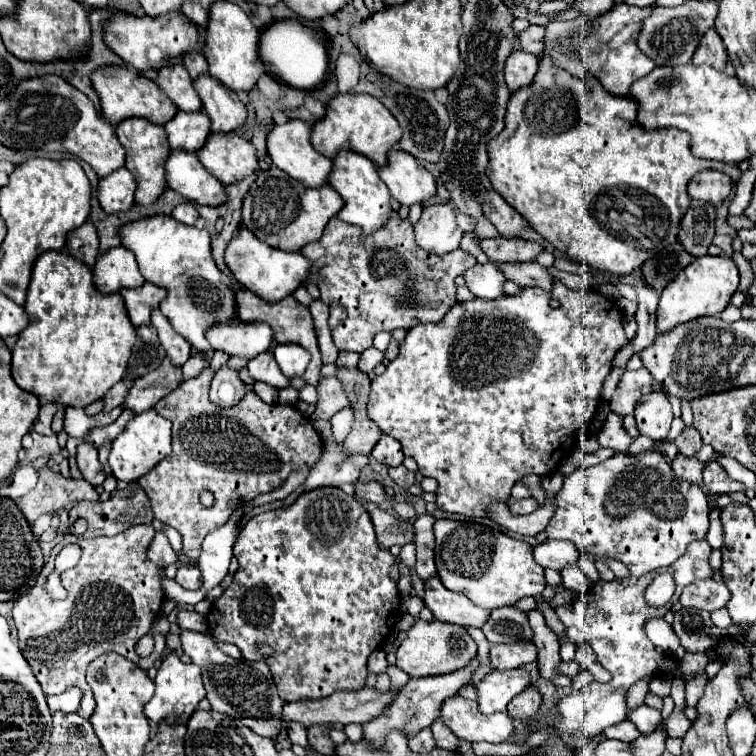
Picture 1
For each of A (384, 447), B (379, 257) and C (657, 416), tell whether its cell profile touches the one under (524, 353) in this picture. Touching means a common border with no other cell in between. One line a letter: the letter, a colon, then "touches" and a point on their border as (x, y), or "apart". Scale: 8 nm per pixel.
A: touches (397, 442)
B: touches (433, 323)
C: apart

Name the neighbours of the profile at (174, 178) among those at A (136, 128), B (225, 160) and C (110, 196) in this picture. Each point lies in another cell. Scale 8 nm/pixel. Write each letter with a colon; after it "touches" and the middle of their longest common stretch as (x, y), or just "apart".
A: touches (165, 169)
B: touches (207, 170)
C: apart

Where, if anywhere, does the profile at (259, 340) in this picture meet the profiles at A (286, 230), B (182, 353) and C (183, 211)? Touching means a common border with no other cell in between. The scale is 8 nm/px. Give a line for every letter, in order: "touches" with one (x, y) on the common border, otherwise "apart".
A: apart
B: apart
C: apart

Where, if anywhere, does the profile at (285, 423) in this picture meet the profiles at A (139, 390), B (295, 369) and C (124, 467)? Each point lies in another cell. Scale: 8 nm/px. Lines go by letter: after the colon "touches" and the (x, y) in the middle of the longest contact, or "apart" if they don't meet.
A: touches (167, 394)
B: apart
C: touches (170, 441)

